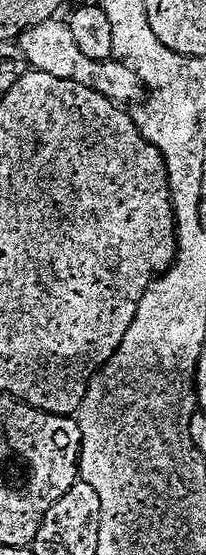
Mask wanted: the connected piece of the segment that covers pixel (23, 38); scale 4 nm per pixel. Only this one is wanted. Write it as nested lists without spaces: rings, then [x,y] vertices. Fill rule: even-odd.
[[[52,17],[45,21],[37,21],[37,25],[27,27],[17,36],[18,46],[24,49],[25,57],[34,70],[64,75],[66,79],[89,83],[102,95],[114,99],[120,105],[126,104],[126,99],[135,99],[138,95],[140,98],[141,80],[138,71],[130,62],[119,57],[98,59],[85,53],[85,49],[81,49],[77,37],[74,36],[70,22],[66,18],[59,18]]]

